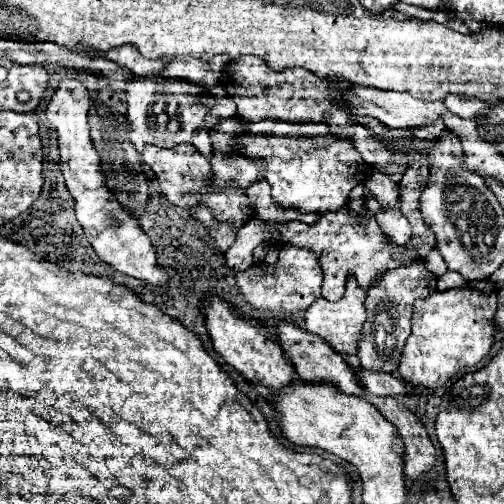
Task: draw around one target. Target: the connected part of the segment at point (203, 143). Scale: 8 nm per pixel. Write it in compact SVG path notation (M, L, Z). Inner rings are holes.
M200 128L200 132L192 132L192 144L206 156L210 156L212 152L212 146L210 146L210 140L208 140L208 130L206 128Z

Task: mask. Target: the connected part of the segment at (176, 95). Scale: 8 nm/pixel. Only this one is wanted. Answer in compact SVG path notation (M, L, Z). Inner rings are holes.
M132 76L124 80L124 94L128 102L126 120L132 130L140 132L146 144L156 144L162 148L172 148L186 142L186 134L194 128L212 128L220 118L232 118L236 114L236 104L230 98L214 100L210 92L202 90L184 80L162 78L162 76Z

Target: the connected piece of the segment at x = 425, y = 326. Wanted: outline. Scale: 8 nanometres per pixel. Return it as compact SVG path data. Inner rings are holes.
M478 280L468 282L462 288L446 290L446 292L434 292L428 298L416 300L414 312L412 312L412 332L406 340L406 346L402 350L398 374L404 382L426 386L426 388L438 388L446 380L450 380L454 374L458 374L466 366L476 366L492 348L492 336L494 336L494 312L496 312L496 288L490 280Z

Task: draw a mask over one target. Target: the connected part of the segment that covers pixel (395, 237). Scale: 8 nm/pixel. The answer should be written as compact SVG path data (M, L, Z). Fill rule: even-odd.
M388 208L388 210L380 210L376 214L376 220L382 228L382 232L398 246L406 244L410 238L410 228L408 228L408 220L404 218L404 214L396 208Z

